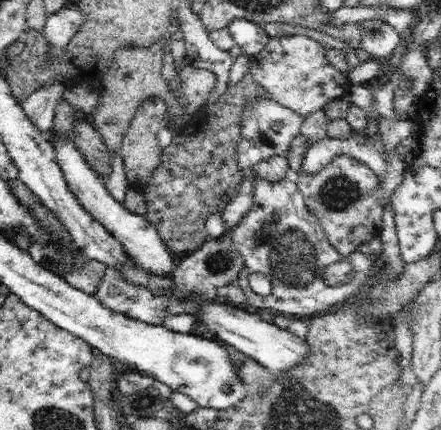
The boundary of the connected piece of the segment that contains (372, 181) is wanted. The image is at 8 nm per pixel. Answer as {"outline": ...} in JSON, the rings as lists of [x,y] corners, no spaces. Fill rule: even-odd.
{"outline":[[[335,155],[319,173],[303,177],[298,183],[307,210],[319,219],[327,239],[341,257],[354,252],[351,240],[353,227],[362,225],[373,231],[382,226],[383,207],[371,197],[371,191],[379,183],[378,175],[366,163],[350,155]]]}

